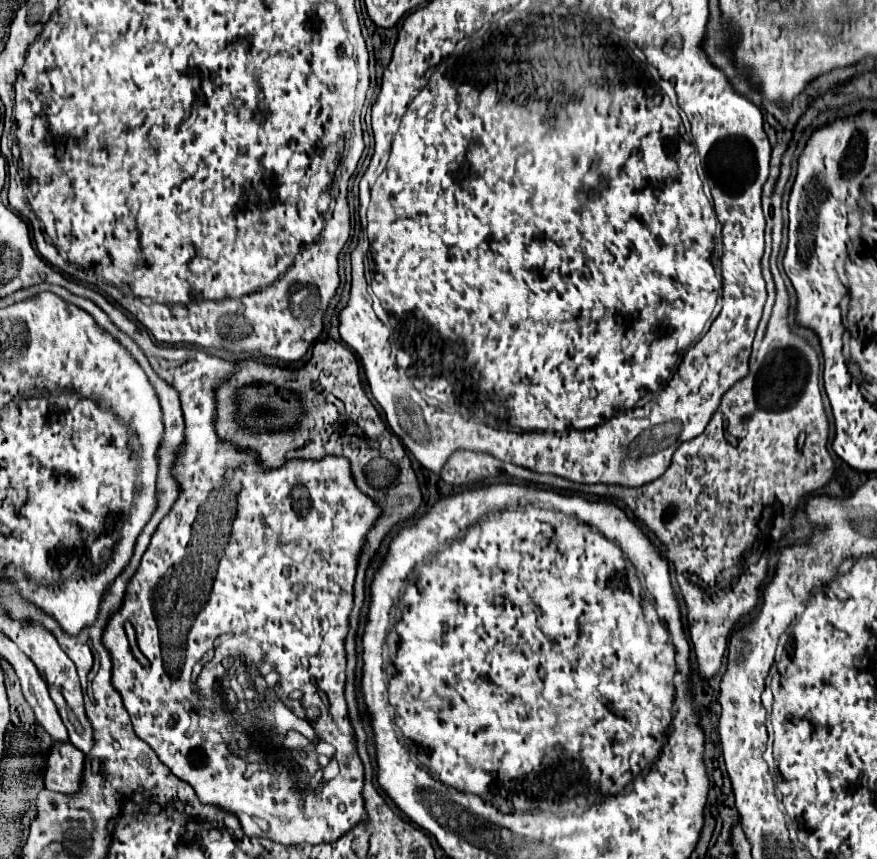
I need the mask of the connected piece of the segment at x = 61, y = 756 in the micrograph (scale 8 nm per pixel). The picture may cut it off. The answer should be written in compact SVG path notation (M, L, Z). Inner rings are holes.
M53 744L47 770L45 770L45 788L61 794L75 794L83 784L85 754L79 752L73 744Z

